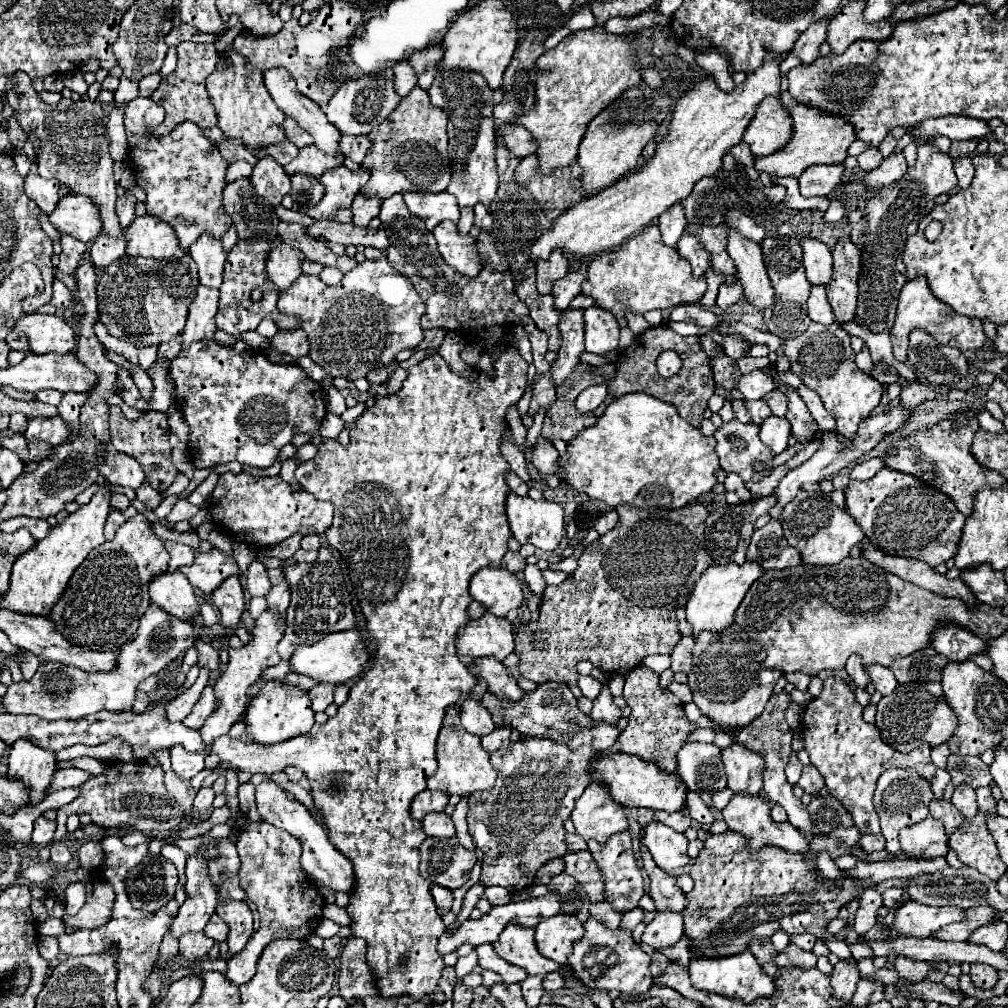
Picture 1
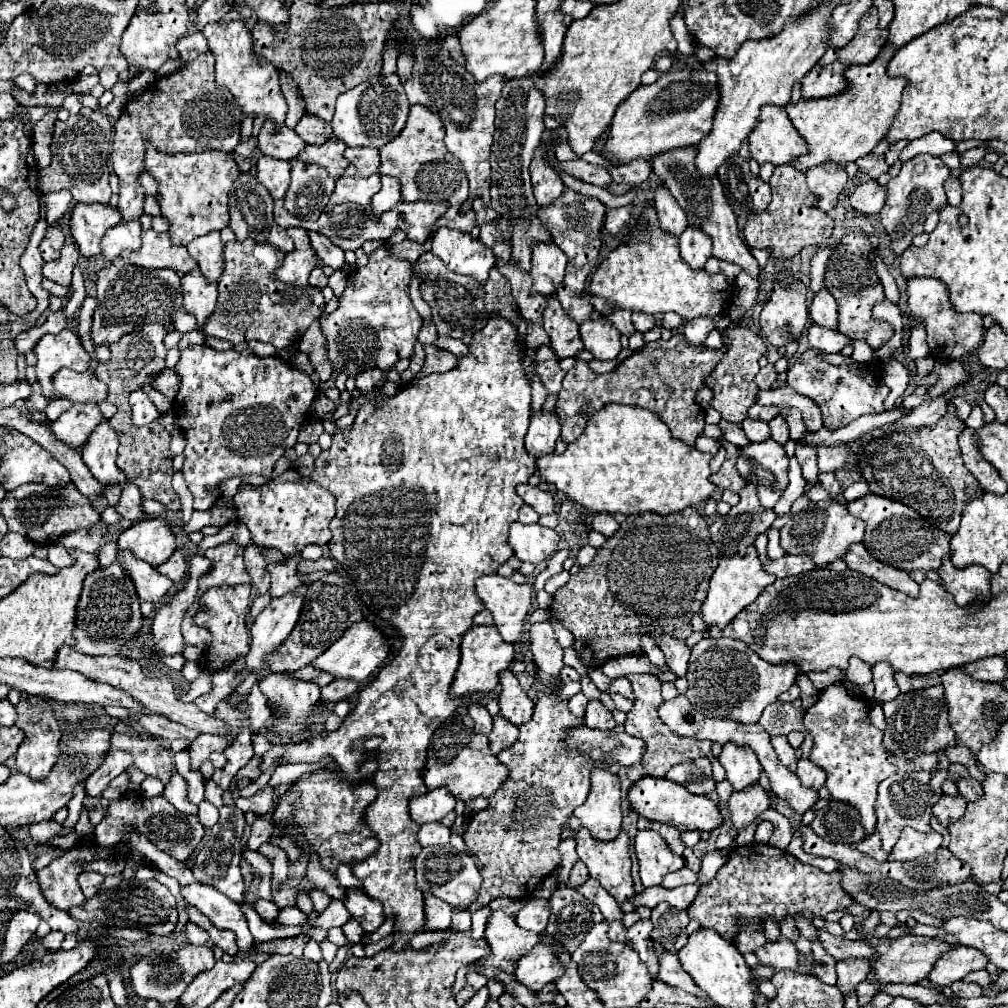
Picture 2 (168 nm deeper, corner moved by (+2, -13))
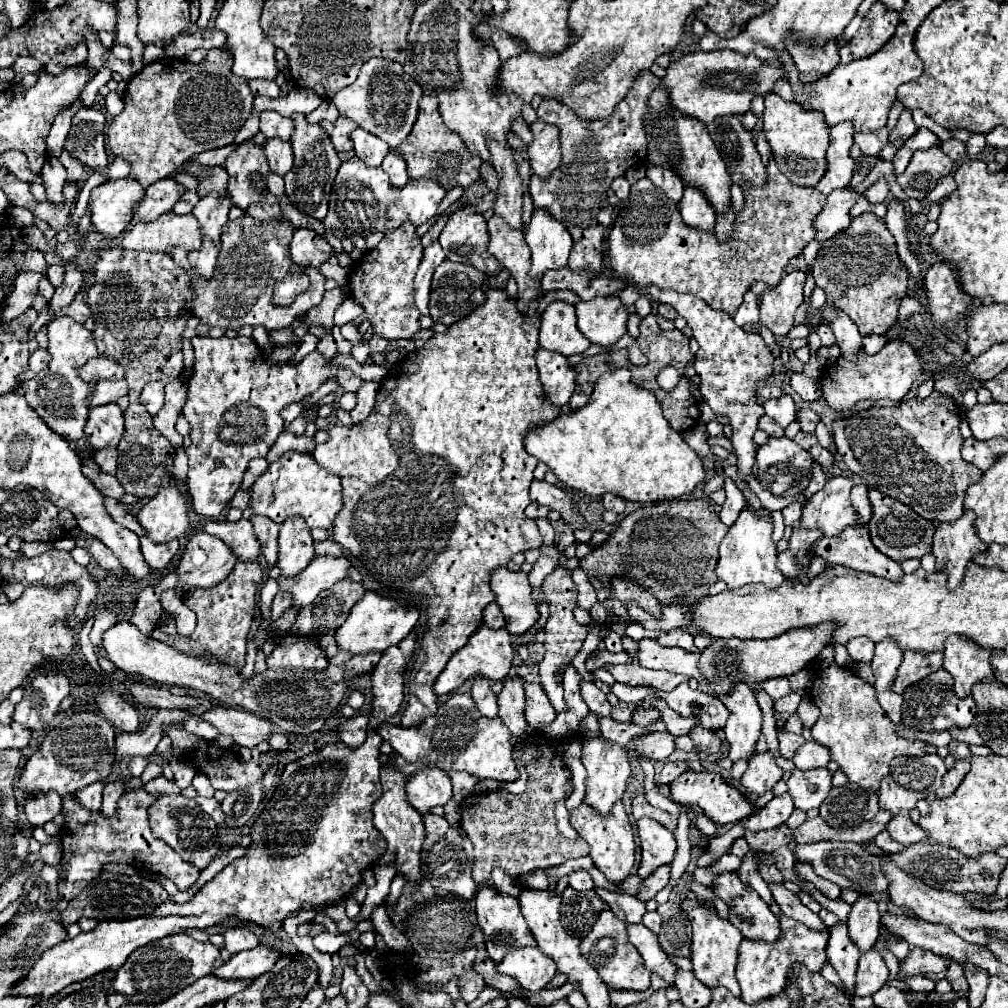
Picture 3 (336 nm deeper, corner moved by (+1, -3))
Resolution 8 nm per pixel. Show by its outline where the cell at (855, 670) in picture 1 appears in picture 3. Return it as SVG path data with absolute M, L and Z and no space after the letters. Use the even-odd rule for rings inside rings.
M855 637L847 643L847 651L855 663L871 663L875 643L867 637Z

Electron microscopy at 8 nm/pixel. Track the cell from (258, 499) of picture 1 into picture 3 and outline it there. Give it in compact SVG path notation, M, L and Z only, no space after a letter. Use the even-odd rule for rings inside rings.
M285 453L279 461L271 463L269 469L255 479L251 485L249 505L253 513L265 515L275 523L283 523L289 517L303 517L309 527L329 529L335 515L341 509L341 479L339 475L325 473L309 453Z

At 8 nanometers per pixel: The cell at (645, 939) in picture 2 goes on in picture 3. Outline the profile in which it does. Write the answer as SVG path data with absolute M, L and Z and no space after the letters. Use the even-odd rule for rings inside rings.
M653 911L653 913L645 913L641 923L643 923L643 925L649 929L649 931L659 933L659 929L661 929L661 915L659 915L657 911Z

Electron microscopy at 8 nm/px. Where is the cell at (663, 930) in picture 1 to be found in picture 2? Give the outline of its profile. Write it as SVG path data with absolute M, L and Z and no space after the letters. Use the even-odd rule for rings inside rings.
M664 951L662 957L660 957L660 973L658 973L658 979L672 985L672 987L680 987L692 995L696 995L698 999L706 999L706 995L702 995L702 991L698 991L698 987L694 987L694 981L690 979L690 975L684 971L678 955L674 953L668 953Z

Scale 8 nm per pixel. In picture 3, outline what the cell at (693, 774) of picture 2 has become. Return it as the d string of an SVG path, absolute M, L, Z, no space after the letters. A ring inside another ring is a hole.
M667 761L665 767L663 767L663 771L661 771L661 775L659 775L659 783L661 785L671 783L675 777L679 777L681 773L685 773L687 769L689 769L689 763L687 761L675 761L675 763Z

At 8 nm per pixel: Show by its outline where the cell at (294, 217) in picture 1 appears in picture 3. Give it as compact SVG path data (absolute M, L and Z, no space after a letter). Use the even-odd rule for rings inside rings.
M295 229L291 239L291 259L301 267L319 267L331 257L331 245L311 229Z

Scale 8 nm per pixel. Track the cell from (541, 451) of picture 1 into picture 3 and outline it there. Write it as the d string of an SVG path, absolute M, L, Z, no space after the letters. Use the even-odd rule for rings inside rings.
M539 349L537 351L537 369L543 383L545 399L557 407L563 407L575 387L575 371L569 367L565 355Z

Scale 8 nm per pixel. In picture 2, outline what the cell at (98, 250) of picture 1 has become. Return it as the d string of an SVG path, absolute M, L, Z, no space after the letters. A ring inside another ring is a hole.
M138 219L120 221L102 239L102 251L106 261L114 261L120 257L122 251L138 251L140 247L140 233L142 225Z

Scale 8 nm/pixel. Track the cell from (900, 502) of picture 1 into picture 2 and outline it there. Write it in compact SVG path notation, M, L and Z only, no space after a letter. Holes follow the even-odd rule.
M868 493L866 497L848 503L848 511L862 519L866 523L866 535L864 535L864 547L870 551L870 555L886 565L898 567L902 571L928 571L938 569L942 563L942 557L950 551L950 537L944 531L934 529L926 519L922 519L914 509Z

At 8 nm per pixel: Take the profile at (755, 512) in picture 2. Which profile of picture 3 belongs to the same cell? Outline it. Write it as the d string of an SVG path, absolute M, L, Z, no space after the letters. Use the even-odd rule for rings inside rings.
M647 289L647 291L649 291L653 301L671 305L679 315L683 315L687 319L689 327L693 329L693 337L699 343L699 351L695 355L693 367L701 377L701 383L699 383L701 395L715 413L725 415L729 419L731 429L733 429L729 439L731 439L731 445L737 453L737 475L739 475L741 483L747 485L745 475L751 475L753 465L755 465L753 433L757 431L757 419L765 413L761 409L761 405L757 403L755 389L759 387L761 381L765 381L773 373L771 351L763 343L761 333L745 331L743 327L735 325L731 315L713 311L699 297L681 295L681 293L667 293L661 289Z

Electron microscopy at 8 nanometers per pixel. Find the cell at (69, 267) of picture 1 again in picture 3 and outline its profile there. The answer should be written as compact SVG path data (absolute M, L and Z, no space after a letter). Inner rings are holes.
M51 265L47 271L47 279L53 283L53 287L59 287L65 277L65 267L63 265Z

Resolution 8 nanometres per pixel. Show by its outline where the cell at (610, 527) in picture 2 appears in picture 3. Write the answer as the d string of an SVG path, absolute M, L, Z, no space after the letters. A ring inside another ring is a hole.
M603 495L603 507L605 509L611 509L611 511L615 511L619 515L623 515L625 501L621 497L617 497L617 495Z

